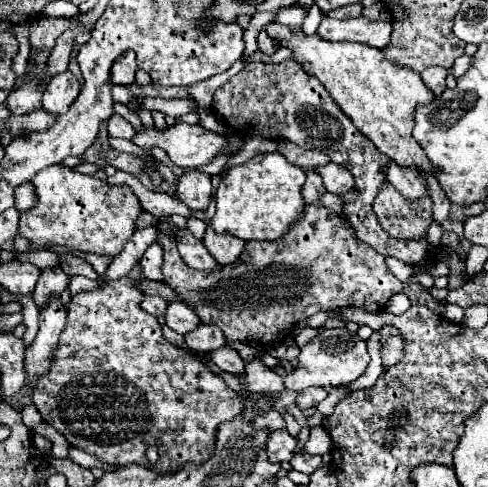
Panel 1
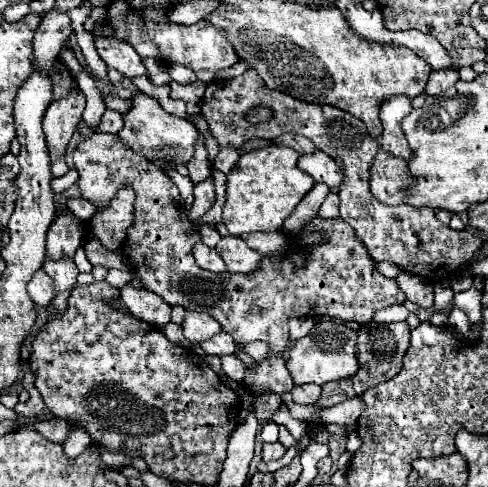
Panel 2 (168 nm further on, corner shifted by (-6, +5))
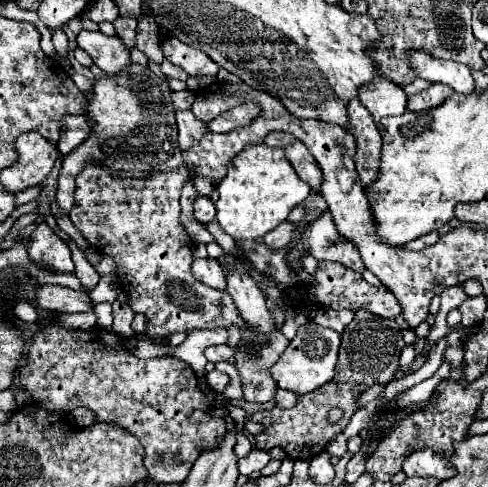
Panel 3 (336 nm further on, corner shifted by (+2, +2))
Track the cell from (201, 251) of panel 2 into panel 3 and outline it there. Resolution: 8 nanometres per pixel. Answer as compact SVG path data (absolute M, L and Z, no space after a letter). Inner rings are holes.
M196 259L192 263L192 275L212 289L226 291L226 275L216 259Z

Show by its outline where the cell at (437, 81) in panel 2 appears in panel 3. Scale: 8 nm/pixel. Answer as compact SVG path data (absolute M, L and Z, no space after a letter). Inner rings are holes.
M434 83L432 87L420 91L420 93L414 93L414 95L408 95L408 103L406 103L406 109L408 111L426 111L426 109L434 109L434 107L440 107L454 91L450 87L444 87L442 83Z

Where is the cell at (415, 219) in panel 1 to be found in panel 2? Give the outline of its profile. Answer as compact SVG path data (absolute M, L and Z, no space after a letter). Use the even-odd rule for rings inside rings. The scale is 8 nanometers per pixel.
M384 150L378 152L370 174L372 194L386 206L400 206L408 196L408 186L414 186L414 176L410 176L408 164L388 156Z

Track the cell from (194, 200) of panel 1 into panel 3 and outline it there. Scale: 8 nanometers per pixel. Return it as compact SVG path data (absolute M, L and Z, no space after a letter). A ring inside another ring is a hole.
M196 197L196 201L194 201L194 217L196 217L196 221L200 221L204 225L210 223L210 221L214 221L216 219L216 207L214 207L214 203L210 199Z

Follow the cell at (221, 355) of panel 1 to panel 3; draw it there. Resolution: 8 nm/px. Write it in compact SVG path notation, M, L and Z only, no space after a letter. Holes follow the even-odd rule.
M214 369L212 373L206 375L206 383L208 383L208 387L210 387L212 391L222 393L224 387L228 385L228 375L226 375L226 373L220 373L218 369Z

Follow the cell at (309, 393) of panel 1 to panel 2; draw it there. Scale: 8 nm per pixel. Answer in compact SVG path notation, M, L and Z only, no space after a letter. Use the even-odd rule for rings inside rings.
M306 384L306 386L294 386L292 388L292 398L296 404L316 404L320 398L322 388L318 384Z

